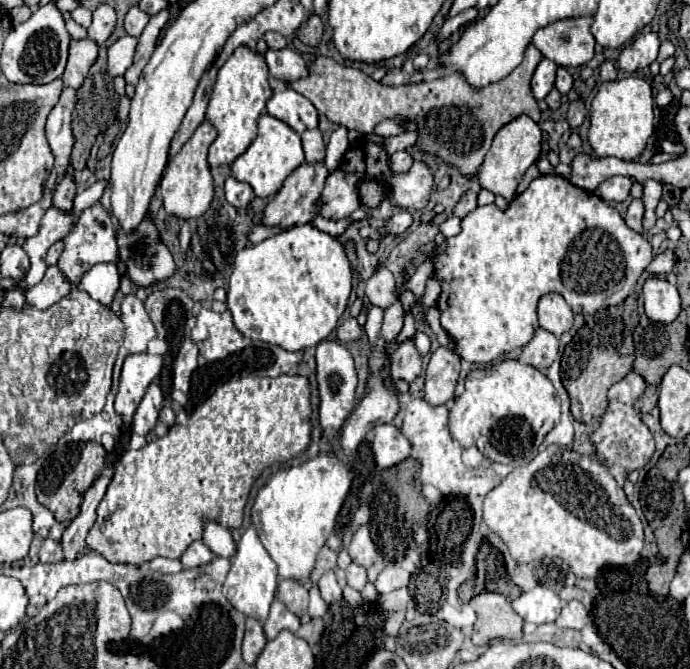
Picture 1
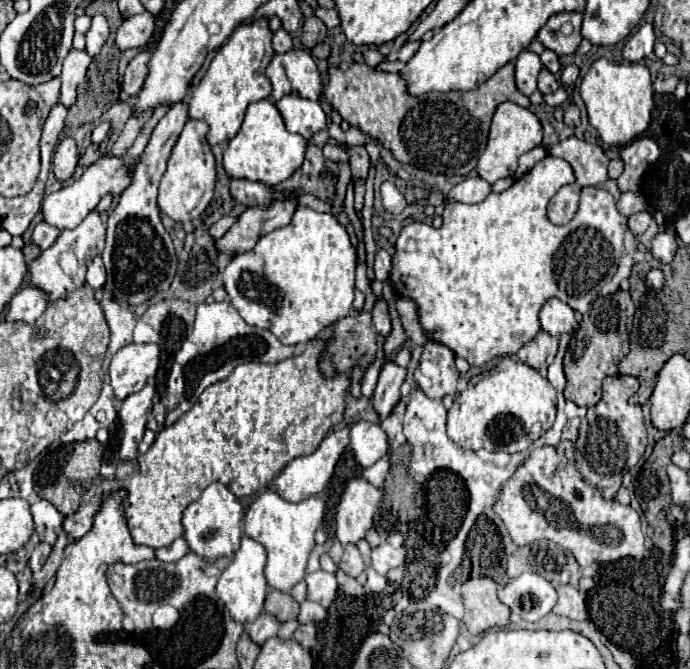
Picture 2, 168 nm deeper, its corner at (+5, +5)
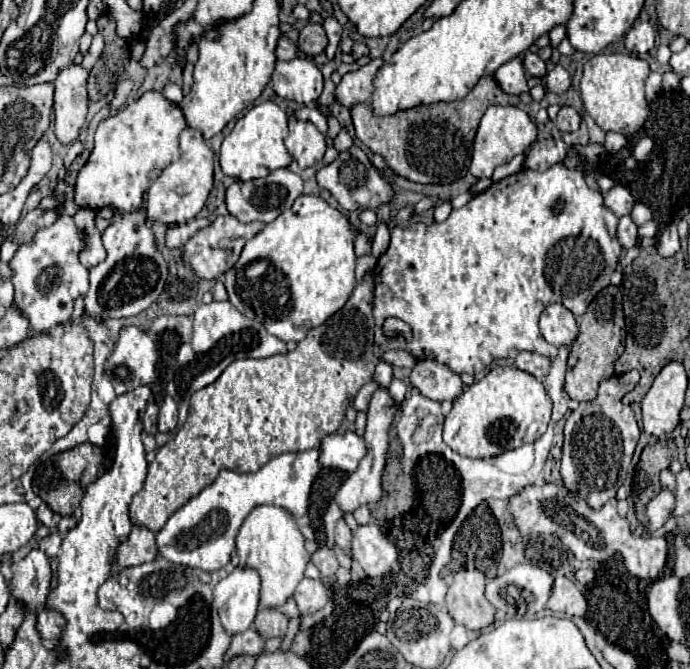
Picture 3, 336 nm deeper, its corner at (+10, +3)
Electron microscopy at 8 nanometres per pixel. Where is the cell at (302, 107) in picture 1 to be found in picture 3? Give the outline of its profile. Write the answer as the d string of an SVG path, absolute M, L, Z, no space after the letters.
M290 116L288 128L290 128L290 134L286 138L286 148L290 150L294 162L300 168L318 164L326 150L324 134L320 134L312 122L300 122L292 116Z

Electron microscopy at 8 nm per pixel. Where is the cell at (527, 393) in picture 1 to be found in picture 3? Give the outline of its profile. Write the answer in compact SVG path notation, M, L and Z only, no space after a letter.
M498 366L454 400L444 422L444 442L468 458L492 458L538 440L546 432L550 412L552 402L532 374L512 366Z

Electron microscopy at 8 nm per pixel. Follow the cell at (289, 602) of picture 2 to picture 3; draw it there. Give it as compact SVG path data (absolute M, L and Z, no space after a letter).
M278 608L258 610L254 620L254 630L258 630L258 634L262 634L264 640L284 638L286 628L288 628L288 618Z

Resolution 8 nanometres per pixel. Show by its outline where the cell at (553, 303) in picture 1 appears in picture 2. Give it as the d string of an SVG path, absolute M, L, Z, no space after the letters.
M551 298L543 304L539 320L541 328L551 336L561 336L575 328L575 312L559 298Z

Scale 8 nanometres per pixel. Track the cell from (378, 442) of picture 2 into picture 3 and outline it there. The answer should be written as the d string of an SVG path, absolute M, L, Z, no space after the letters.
M354 432L344 434L328 434L320 442L320 466L332 470L354 472L362 456L366 454L364 440Z

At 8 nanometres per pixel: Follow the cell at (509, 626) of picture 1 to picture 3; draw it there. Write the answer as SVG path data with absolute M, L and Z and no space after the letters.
M460 570L446 594L446 606L454 622L470 630L482 630L494 622L496 608L484 596L484 578L480 570Z

